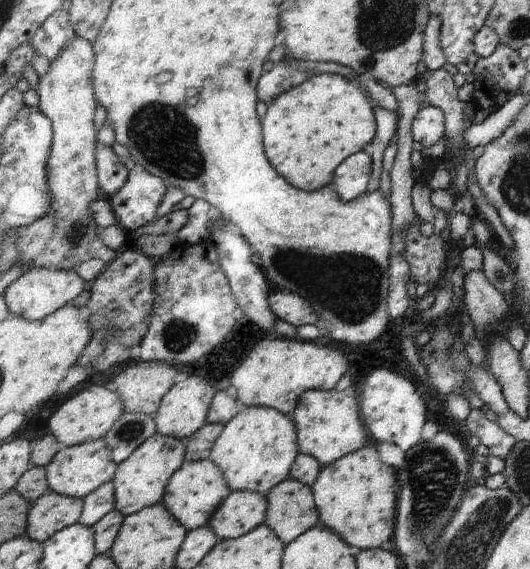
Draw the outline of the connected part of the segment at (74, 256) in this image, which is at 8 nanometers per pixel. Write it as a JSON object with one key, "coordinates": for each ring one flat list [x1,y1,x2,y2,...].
{"coordinates":[[75,36,55,59,55,63,50,63,48,72,40,78,36,87,40,97,38,108,51,119,54,127,47,183,47,192,51,193,51,213,29,228,17,229,21,235,17,241,21,253,18,266,25,270,35,267,72,270,95,258,108,265,119,254,99,239,98,225,91,211,91,205,105,196,97,177,97,98,93,77,95,60,94,43]]}

